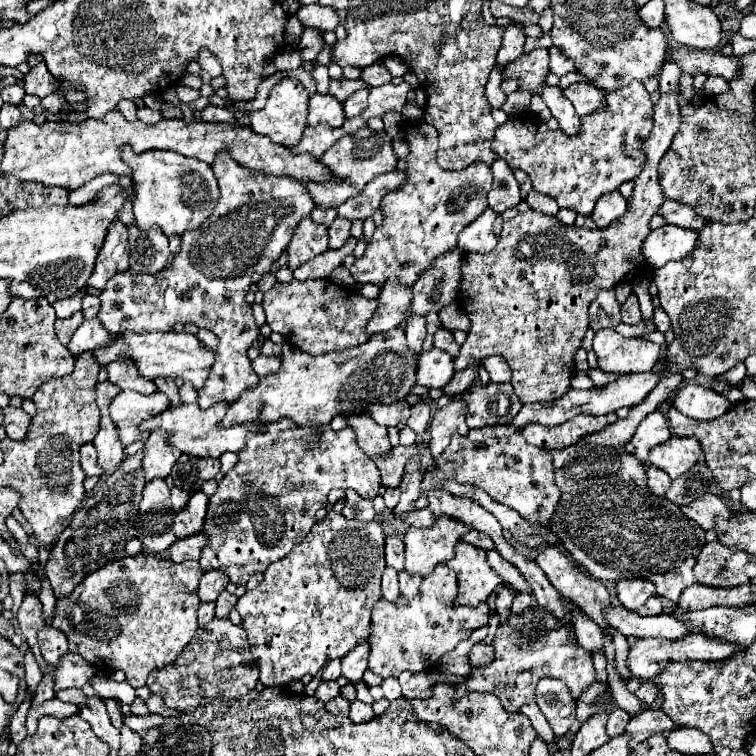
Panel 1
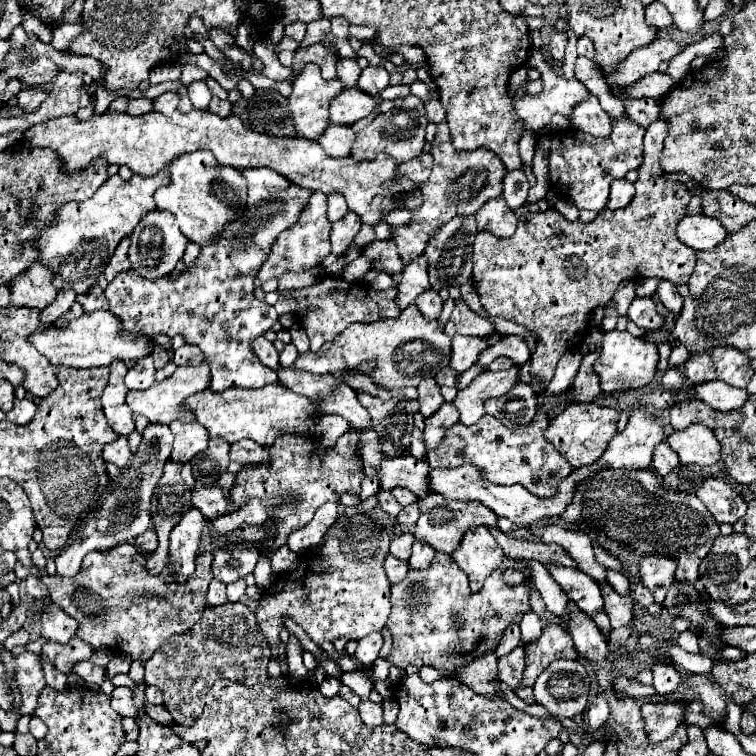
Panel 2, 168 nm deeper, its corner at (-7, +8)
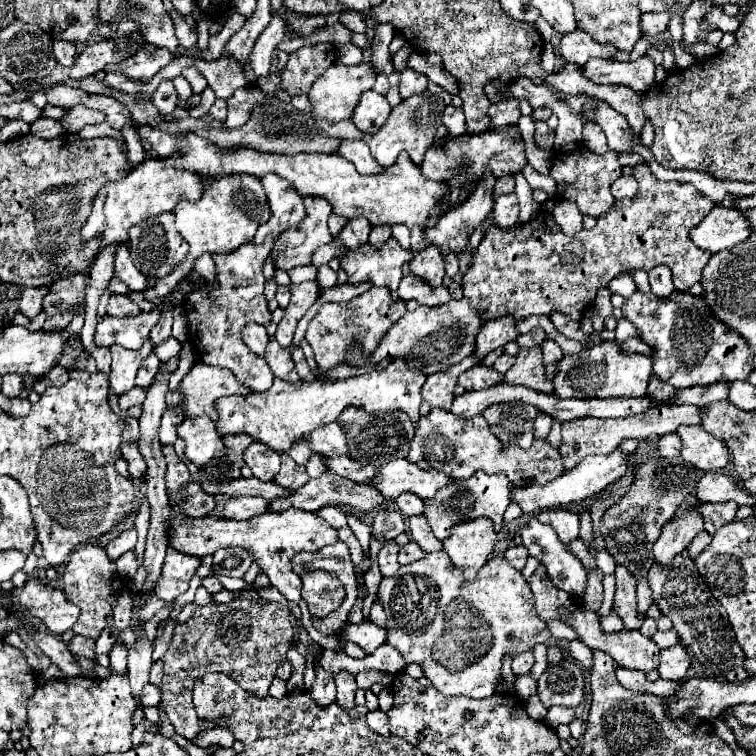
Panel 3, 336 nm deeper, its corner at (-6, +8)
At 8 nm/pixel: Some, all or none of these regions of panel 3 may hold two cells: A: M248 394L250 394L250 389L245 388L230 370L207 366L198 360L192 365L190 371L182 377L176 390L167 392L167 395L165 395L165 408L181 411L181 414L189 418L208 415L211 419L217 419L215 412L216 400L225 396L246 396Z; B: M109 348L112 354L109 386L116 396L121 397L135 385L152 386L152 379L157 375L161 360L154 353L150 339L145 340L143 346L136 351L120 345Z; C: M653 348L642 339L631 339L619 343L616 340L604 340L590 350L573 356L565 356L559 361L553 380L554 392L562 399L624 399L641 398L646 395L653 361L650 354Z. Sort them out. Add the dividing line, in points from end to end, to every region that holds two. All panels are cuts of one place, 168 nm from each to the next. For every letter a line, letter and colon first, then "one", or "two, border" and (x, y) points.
A: one
B: two, border (152, 350), (137, 368), (134, 376), (135, 384)
C: two, border (621, 343), (620, 345), (628, 352), (638, 352), (649, 356)

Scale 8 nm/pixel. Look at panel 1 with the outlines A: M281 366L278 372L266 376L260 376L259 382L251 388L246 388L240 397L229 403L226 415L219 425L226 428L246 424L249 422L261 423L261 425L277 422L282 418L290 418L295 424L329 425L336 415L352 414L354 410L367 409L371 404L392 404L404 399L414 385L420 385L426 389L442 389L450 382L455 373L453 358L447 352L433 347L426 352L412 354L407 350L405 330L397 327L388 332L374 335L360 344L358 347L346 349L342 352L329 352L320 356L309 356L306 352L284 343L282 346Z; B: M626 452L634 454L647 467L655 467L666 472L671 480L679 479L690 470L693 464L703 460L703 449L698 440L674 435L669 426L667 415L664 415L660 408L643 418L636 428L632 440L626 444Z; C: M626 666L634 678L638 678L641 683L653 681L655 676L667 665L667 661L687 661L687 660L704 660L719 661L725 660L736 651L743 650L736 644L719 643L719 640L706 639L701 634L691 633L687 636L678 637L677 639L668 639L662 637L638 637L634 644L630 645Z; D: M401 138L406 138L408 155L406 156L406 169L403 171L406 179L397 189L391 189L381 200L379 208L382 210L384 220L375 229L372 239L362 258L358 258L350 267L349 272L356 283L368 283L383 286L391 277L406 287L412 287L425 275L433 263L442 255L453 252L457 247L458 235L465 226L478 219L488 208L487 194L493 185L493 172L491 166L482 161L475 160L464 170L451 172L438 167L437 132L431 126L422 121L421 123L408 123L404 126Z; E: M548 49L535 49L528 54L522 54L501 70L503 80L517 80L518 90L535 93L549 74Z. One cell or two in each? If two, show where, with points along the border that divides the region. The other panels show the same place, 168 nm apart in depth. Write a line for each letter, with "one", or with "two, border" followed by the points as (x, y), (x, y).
A: two, border (418, 355), (414, 367), (416, 384)
B: two, border (673, 435), (655, 446), (648, 453), (645, 463)
C: one
D: one
E: one

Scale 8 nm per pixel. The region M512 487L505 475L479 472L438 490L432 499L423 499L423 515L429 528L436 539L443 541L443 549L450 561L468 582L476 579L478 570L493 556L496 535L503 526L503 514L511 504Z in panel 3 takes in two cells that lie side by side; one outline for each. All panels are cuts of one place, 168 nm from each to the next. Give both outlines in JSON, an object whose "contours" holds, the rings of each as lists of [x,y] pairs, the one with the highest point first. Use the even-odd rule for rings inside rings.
{"contours":[[[[475,473],[466,480],[457,480],[455,484],[448,485],[435,493],[432,499],[423,499],[424,517],[436,539],[443,541],[450,537],[452,528],[456,524],[468,520],[487,518],[492,521],[495,532],[500,532],[503,526],[503,514],[508,508],[513,484],[505,475]]],[[[483,518],[456,524],[450,537],[443,540],[444,551],[466,581],[473,582],[478,570],[491,560],[496,535],[492,521]]]]}

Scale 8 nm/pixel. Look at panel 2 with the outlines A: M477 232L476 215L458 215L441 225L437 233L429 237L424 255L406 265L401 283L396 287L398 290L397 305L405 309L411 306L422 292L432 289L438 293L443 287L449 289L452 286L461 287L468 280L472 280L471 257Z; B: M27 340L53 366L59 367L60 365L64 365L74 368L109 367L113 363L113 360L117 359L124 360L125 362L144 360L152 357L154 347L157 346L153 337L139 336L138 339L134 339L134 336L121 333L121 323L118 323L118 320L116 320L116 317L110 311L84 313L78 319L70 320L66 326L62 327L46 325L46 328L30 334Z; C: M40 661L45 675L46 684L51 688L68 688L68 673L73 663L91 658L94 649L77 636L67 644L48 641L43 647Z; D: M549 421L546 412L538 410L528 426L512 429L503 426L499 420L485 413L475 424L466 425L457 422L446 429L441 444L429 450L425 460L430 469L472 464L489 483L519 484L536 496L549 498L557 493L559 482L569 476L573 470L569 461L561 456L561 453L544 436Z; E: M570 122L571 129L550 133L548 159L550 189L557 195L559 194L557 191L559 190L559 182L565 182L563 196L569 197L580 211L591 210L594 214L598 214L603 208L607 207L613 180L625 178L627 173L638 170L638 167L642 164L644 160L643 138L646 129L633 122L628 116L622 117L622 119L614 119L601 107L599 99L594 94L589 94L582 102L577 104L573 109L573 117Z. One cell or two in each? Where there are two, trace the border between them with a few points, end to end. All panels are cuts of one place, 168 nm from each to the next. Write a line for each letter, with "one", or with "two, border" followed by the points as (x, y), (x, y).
A: two, border (424, 254), (427, 261), (427, 275), (432, 288)
B: one
C: two, border (41, 656), (47, 658), (61, 672), (67, 673)
D: one
E: two, border (613, 118), (611, 120), (611, 133), (606, 137), (591, 135), (579, 129), (571, 128)

